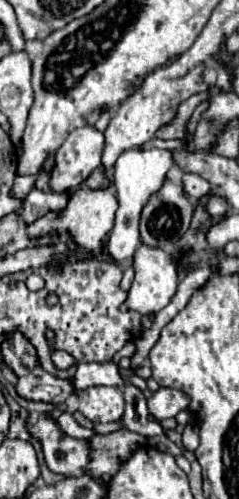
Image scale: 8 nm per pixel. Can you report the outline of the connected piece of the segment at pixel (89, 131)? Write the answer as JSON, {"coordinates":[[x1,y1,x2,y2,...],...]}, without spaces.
{"coordinates":[[92,126,76,128,54,154,54,170,50,178,52,190,68,190,80,186,98,166,104,150,104,134]]}

